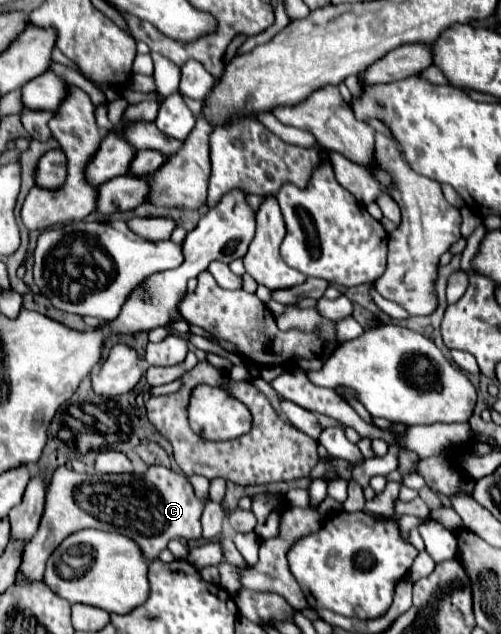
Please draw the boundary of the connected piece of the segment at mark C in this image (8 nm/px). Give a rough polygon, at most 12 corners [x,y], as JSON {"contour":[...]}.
{"contour":[[57,467],[21,571],[43,579],[73,531],[125,533],[153,561],[201,537],[183,473]]}

